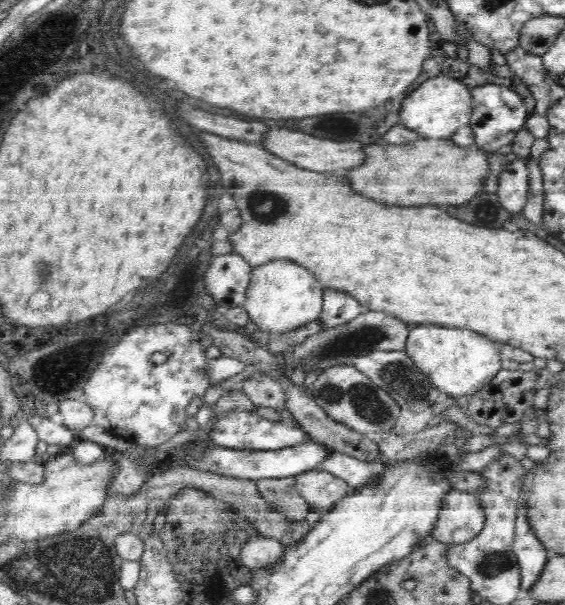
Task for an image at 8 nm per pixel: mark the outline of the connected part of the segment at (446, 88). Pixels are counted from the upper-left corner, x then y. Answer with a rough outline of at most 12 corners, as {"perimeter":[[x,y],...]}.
{"perimeter":[[425,80],[403,100],[401,124],[450,139],[470,124],[471,87]]}

